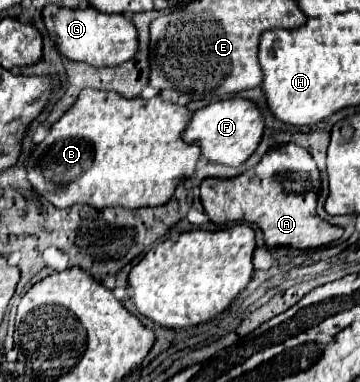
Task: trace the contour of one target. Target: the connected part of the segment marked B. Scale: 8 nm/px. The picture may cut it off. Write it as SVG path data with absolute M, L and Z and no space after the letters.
M83 89L77 101L67 109L67 113L49 127L47 137L35 145L31 155L25 161L27 179L37 195L55 207L71 207L75 203L91 205L91 207L155 207L165 205L177 183L189 175L193 175L197 161L201 157L199 147L187 145L181 139L183 129L189 123L189 109L163 101L159 97L153 99L125 99L115 95L115 91L95 91Z

